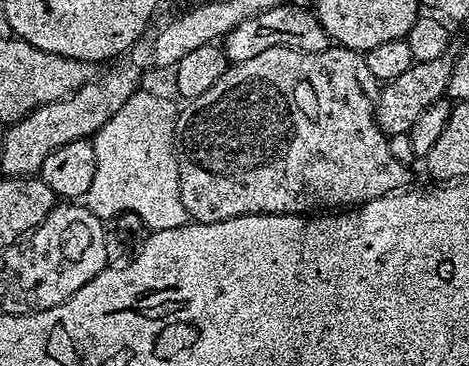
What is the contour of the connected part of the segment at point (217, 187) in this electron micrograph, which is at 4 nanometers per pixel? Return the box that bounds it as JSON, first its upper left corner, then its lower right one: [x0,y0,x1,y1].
[175,45,407,223]

